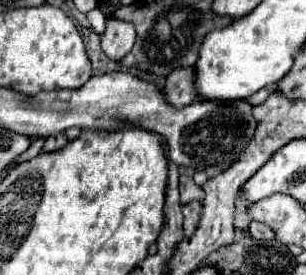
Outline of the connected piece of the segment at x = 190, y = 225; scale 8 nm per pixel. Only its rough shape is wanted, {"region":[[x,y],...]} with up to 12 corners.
{"region":[[191,201],[183,209],[185,237],[195,233],[201,215],[201,201]]}

